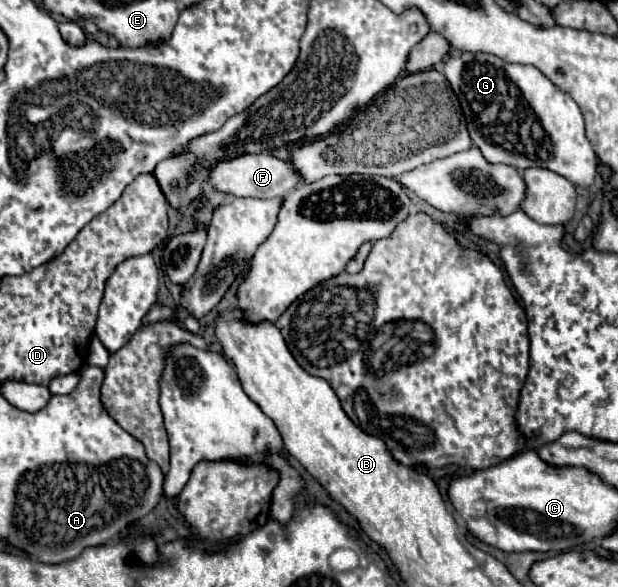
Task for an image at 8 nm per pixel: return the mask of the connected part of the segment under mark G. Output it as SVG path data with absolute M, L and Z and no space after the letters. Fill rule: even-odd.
M461 52L451 56L443 74L459 98L473 144L489 164L507 164L517 170L547 168L581 188L589 188L595 182L595 150L585 136L585 122L579 106L571 96L551 84L551 80L547 80L547 76L543 76L535 66L509 64L485 52Z

